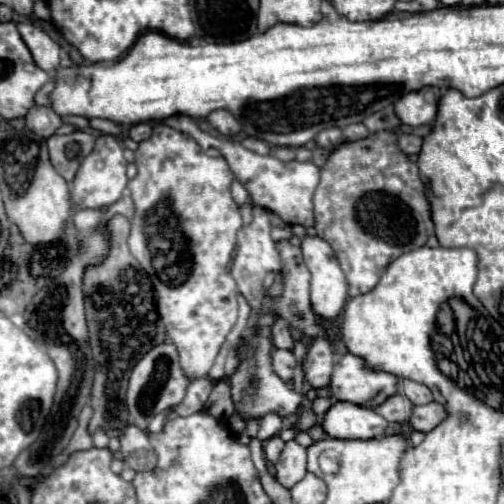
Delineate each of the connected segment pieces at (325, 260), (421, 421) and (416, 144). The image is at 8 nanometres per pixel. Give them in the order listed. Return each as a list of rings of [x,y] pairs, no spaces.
[[[305,236],[301,250],[311,272],[311,308],[323,320],[335,320],[349,296],[349,284],[335,252],[319,236]]]
[[[431,402],[425,406],[415,406],[415,414],[411,416],[411,430],[421,430],[421,432],[429,432],[433,430],[437,424],[441,424],[447,416],[447,410],[443,404],[439,402]]]
[[[401,134],[397,138],[397,146],[405,154],[419,154],[419,150],[421,150],[421,138],[413,136],[413,134]]]

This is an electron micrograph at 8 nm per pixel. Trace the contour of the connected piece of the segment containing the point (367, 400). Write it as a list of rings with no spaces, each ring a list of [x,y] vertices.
[[[345,354],[335,364],[331,378],[331,396],[365,408],[377,408],[397,392],[397,376],[367,370],[361,358]]]

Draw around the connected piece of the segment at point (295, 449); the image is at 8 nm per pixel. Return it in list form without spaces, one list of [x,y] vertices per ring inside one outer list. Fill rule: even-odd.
[[[295,440],[287,442],[275,470],[277,482],[281,482],[285,488],[291,488],[307,474],[307,450]]]

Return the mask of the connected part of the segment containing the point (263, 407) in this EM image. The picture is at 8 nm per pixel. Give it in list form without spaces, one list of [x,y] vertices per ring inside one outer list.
[[[249,322],[245,334],[237,342],[237,368],[229,376],[231,386],[231,400],[235,406],[235,412],[247,422],[251,418],[263,418],[267,412],[275,412],[279,416],[289,416],[299,408],[299,402],[303,400],[303,394],[297,394],[283,384],[283,380],[271,370],[271,350],[273,340],[269,330],[253,328],[253,322]]]

